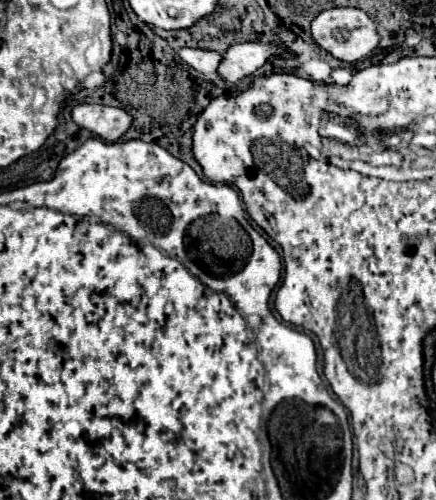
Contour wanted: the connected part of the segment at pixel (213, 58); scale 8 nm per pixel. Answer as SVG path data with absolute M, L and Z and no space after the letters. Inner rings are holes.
M180 48L180 58L190 64L194 70L206 74L206 78L210 82L216 82L218 74L216 74L216 66L220 62L220 54L218 52L210 52L210 50L200 50L200 48Z

